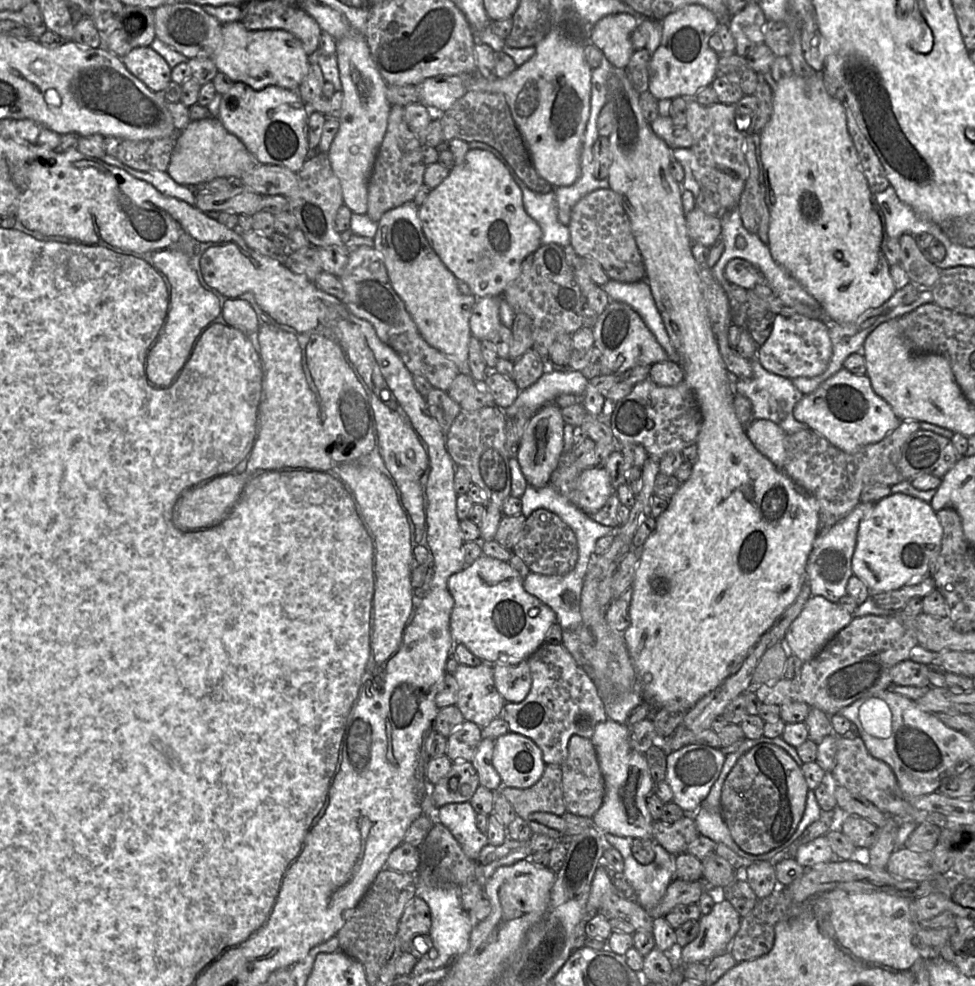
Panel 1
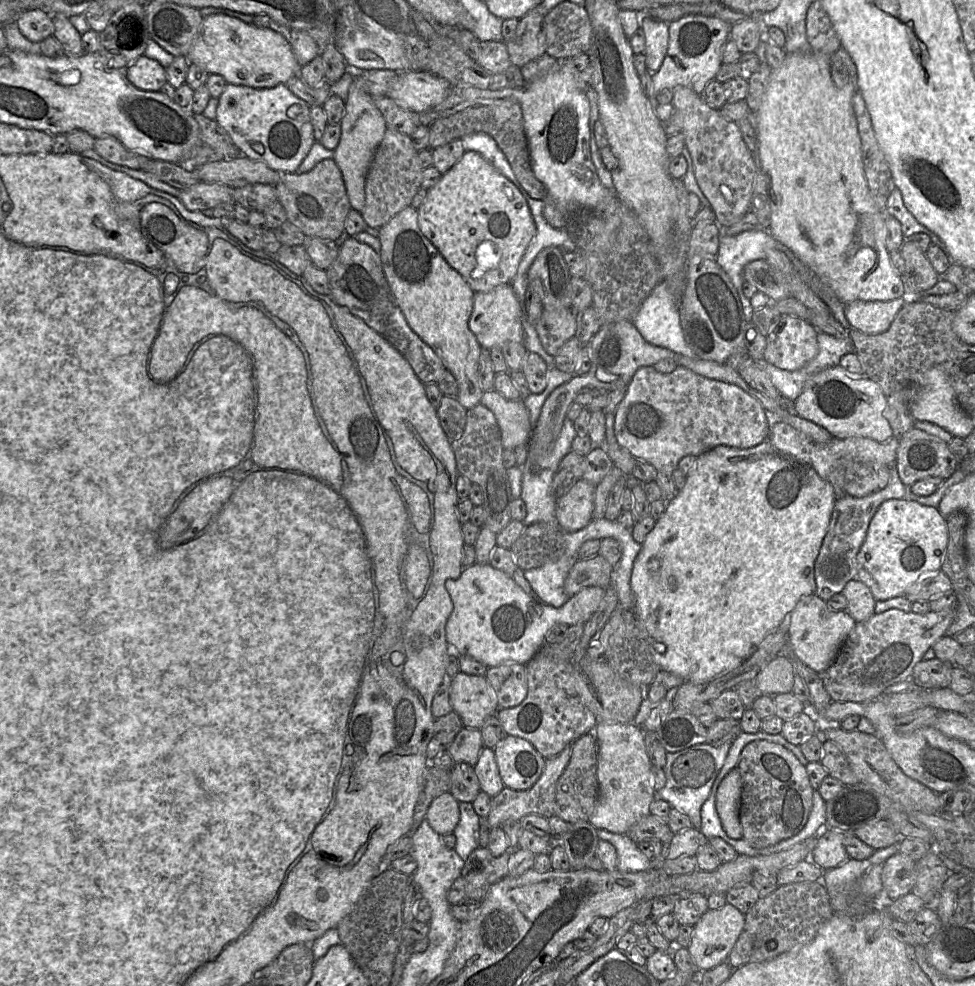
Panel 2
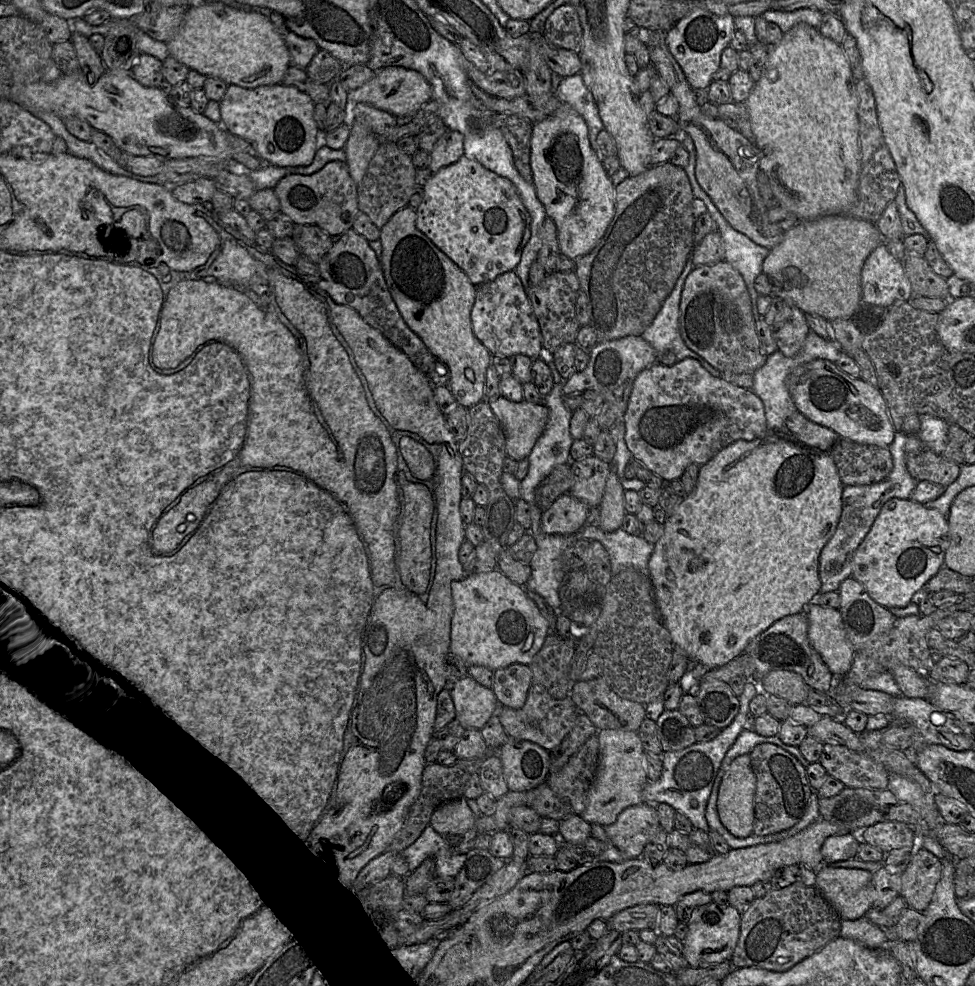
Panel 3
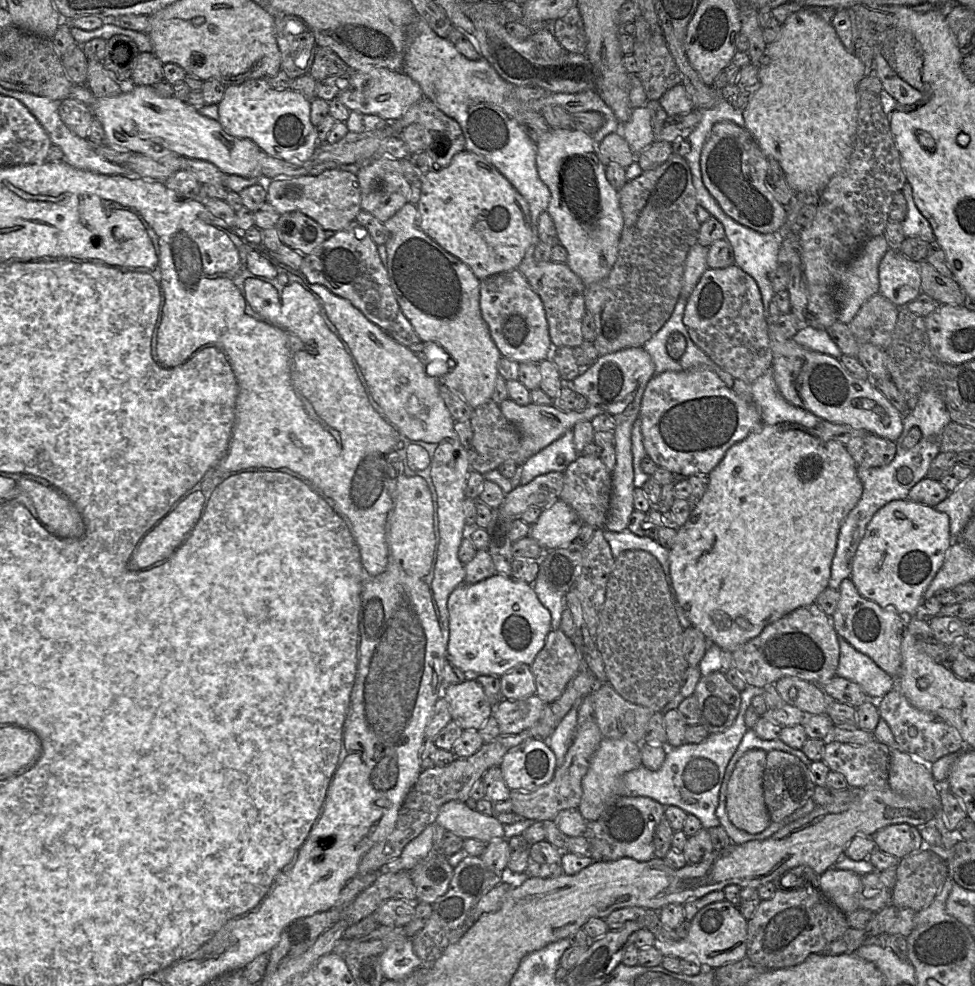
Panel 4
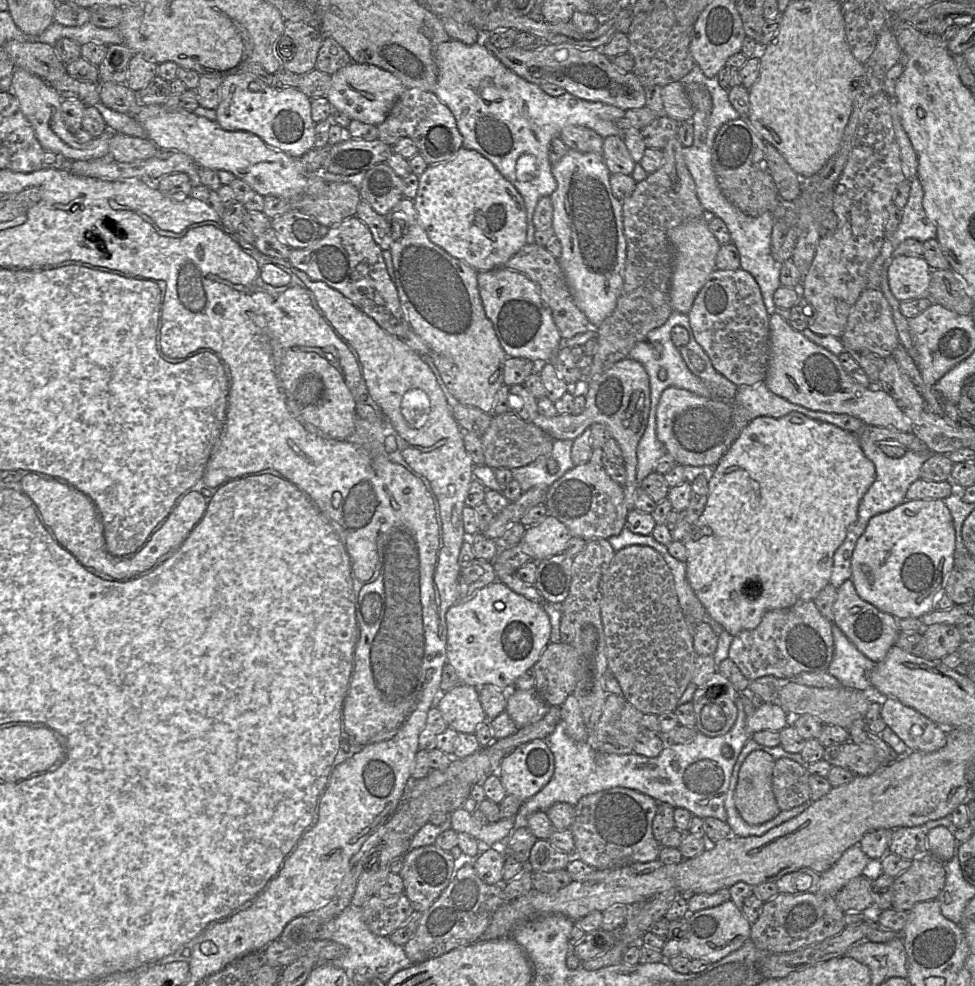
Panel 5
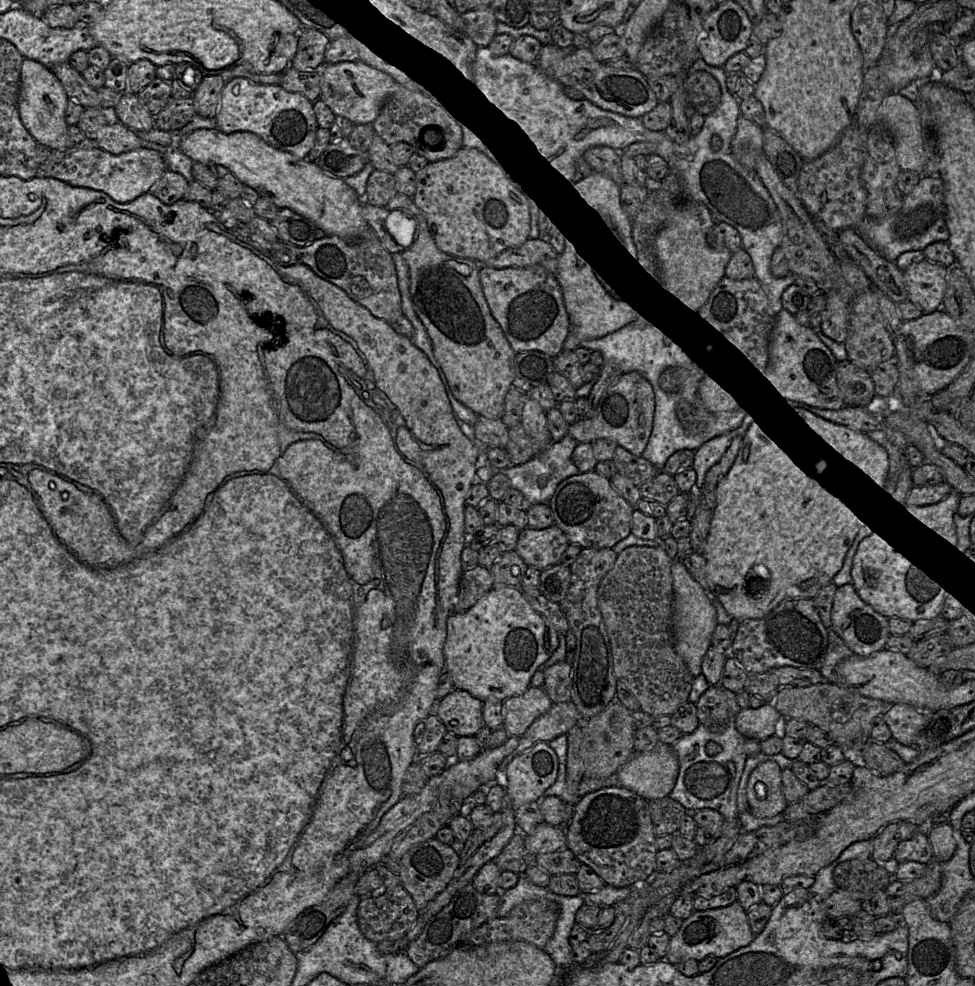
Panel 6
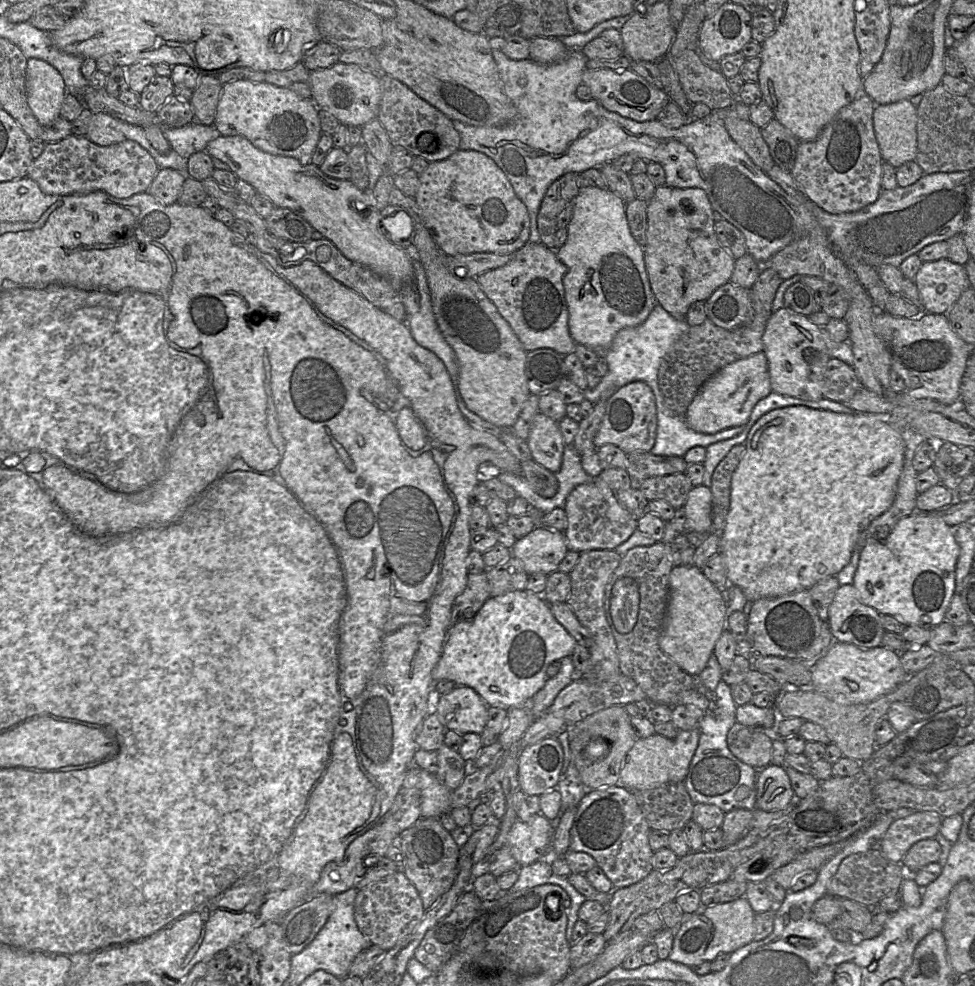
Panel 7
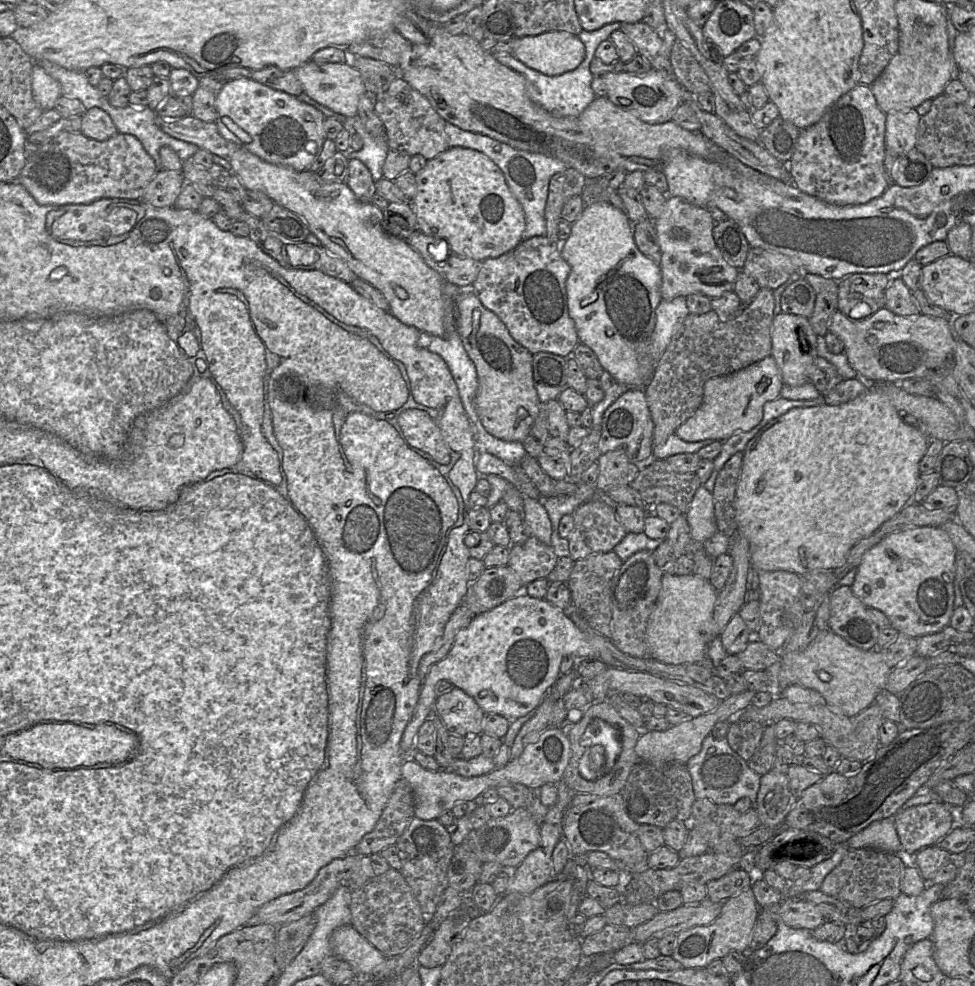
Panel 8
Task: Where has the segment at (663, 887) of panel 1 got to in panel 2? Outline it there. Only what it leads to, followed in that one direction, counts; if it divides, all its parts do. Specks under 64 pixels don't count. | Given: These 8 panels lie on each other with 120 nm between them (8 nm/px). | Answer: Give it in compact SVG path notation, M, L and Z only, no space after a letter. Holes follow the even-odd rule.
M597 829L599 840L612 844L616 850L616 870L620 872L639 872L652 868L652 862L638 849L627 834L616 834Z

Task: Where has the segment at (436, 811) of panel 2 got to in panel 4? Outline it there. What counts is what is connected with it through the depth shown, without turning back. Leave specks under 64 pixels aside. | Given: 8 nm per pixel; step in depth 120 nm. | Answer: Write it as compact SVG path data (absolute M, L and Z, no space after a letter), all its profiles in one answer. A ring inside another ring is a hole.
M465 802L443 804L435 822L463 839L476 839L488 844L504 838L503 824L493 816L470 809Z

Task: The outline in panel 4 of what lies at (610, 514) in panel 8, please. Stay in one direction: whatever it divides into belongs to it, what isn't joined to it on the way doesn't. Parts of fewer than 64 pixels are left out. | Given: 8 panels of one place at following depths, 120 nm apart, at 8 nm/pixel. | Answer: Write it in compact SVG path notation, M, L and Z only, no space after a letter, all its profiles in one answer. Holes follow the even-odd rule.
M578 456L564 471L564 485L560 500L571 506L580 519L597 529L603 529L610 508L612 493L612 472L610 472L600 457Z

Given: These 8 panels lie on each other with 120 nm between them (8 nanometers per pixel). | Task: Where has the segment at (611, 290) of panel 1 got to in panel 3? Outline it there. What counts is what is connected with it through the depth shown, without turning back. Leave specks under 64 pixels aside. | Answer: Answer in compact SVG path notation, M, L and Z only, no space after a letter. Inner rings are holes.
M689 258L672 292L651 325L643 332L642 337L657 351L657 363L659 363L659 355L665 350L673 351L678 361L684 360L690 354L689 358L697 360L710 374L722 378L721 371L716 370L701 356L691 354L693 351L686 346L681 336L679 327L681 297L685 281L694 268Z

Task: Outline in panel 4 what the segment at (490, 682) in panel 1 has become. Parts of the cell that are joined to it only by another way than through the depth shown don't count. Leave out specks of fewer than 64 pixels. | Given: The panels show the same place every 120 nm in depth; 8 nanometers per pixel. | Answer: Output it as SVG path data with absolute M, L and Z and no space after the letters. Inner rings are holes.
M467 678L460 684L446 685L442 696L449 705L449 711L454 720L463 730L479 730L492 716L494 706L491 705L482 686L475 678Z

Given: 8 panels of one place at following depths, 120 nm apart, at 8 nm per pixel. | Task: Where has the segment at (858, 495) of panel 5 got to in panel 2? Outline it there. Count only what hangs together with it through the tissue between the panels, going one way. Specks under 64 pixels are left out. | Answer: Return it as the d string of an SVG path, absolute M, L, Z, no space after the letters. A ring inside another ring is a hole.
M769 438L750 448L719 445L698 456L694 468L686 476L684 487L666 502L664 513L647 535L632 569L630 585L634 596L633 611L652 638L665 645L663 654L654 655L659 669L681 677L684 683L704 684L737 668L769 634L777 631L784 617L795 609L797 603L815 592L814 564L836 500L833 486L828 481L822 479L812 467L798 463L776 449Z

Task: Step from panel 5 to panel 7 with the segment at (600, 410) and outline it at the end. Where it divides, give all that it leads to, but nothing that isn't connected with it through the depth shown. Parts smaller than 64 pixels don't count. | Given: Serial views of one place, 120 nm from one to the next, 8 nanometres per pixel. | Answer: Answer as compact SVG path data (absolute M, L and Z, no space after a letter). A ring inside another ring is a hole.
M643 381L630 382L619 388L606 402L605 414L594 438L595 447L613 444L626 454L650 452L657 429L657 409L652 389Z

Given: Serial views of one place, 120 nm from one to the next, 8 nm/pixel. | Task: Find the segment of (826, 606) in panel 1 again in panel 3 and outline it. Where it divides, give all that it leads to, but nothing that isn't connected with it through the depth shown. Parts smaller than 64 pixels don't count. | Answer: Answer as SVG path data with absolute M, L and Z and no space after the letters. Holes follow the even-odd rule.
M812 600L805 613L811 646L834 676L844 676L851 667L855 649L847 637L839 609L823 607Z

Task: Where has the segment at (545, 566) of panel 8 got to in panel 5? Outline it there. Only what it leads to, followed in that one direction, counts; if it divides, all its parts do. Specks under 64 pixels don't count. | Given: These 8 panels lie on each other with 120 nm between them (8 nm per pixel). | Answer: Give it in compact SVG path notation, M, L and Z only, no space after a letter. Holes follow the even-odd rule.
M548 515L540 523L526 527L523 542L532 552L533 561L542 561L565 552L572 537L561 521Z

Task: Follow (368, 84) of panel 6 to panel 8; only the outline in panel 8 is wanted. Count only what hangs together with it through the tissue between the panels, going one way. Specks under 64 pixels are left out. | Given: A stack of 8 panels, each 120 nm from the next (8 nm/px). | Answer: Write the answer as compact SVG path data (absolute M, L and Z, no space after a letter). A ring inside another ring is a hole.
M309 60L293 71L303 87L303 92L310 98L343 116L357 115L359 99L367 91L360 72L352 66L350 60L344 63L316 63Z

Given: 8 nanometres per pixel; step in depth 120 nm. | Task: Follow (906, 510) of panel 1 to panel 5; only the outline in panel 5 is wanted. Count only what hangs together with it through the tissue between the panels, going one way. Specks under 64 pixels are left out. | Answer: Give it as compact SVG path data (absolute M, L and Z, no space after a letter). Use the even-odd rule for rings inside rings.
M943 499L905 500L893 509L870 518L863 534L858 538L851 558L851 578L859 597L872 604L878 610L891 614L896 619L920 618L933 611L933 601L943 593L943 579L954 568L955 529L949 509Z

